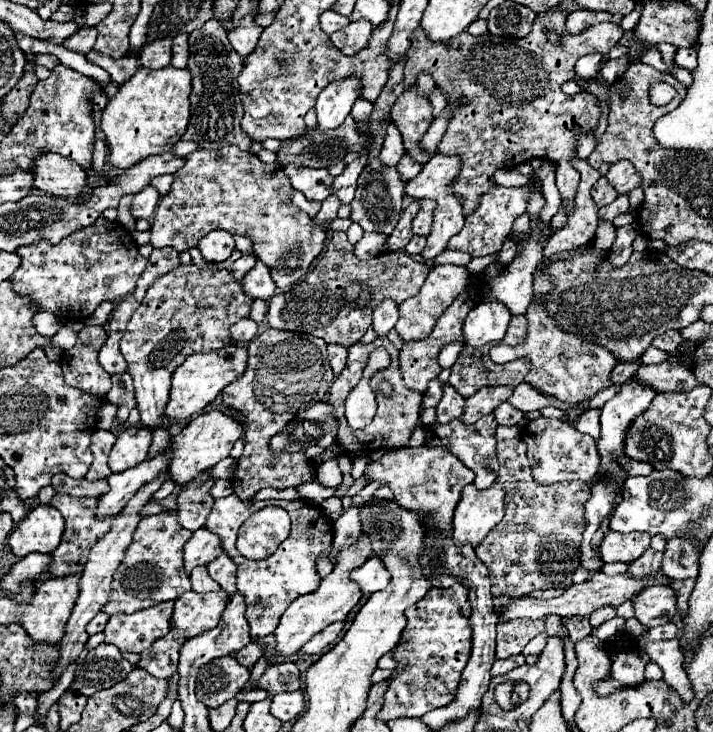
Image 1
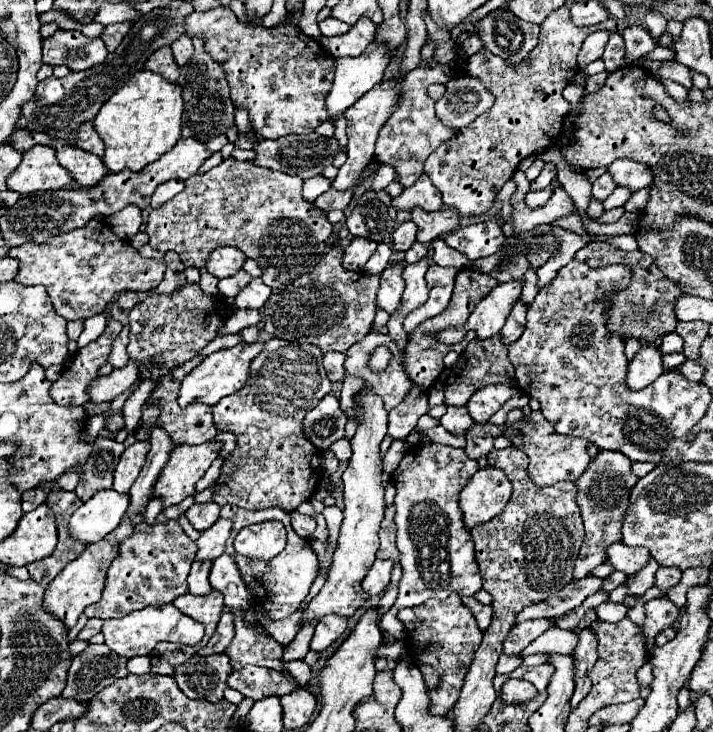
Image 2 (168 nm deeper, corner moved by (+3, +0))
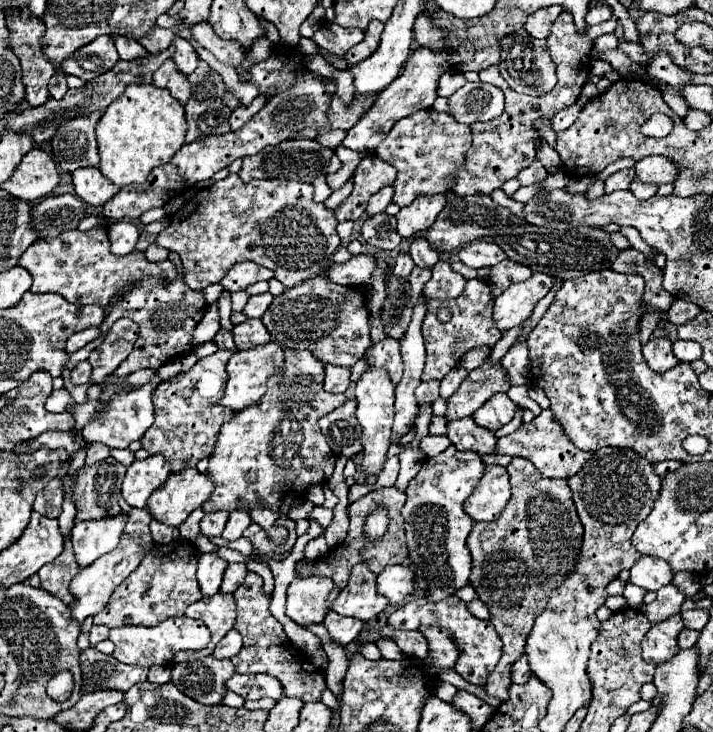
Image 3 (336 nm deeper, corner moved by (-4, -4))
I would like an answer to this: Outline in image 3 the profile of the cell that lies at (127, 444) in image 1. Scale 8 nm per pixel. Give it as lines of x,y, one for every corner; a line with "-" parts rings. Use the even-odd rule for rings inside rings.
149,455
147,459
135,459
127,467
127,475
123,479
121,495
131,507
145,507
151,491
161,487
171,473
169,463
163,455

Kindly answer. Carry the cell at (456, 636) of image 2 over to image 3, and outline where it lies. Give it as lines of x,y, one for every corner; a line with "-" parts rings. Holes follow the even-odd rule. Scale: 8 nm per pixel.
457,597
439,601
439,603
427,603
425,599
409,601
407,605
399,607
395,613
389,615
389,623
395,629
419,629
421,625
429,625
429,627
441,627
451,631
455,647
459,647
459,659
453,669
471,685
485,685
489,673
495,669
495,663
499,661
499,655
501,655
501,639
493,623
473,617
467,611
467,603

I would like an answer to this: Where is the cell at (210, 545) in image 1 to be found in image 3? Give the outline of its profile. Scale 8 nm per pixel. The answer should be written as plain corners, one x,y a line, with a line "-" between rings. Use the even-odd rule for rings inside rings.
233,511
233,513
229,513
229,521
227,521
227,527
223,529
221,537
225,541
235,541
243,535
243,529
247,529
249,523
251,523
251,517
245,511

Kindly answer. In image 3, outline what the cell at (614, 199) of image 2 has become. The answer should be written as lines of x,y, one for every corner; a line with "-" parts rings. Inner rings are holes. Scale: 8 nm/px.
633,181
631,183
631,187
629,187
629,191
637,197
637,199
649,199
649,197
653,197
655,193
657,193
657,187
655,185
645,185
645,183
639,183
639,181

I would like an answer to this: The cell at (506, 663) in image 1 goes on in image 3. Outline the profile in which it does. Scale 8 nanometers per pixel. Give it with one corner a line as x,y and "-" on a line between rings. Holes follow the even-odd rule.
521,655
511,669
511,681
513,683
527,683
527,679
531,677
531,669
529,669
529,661
527,655

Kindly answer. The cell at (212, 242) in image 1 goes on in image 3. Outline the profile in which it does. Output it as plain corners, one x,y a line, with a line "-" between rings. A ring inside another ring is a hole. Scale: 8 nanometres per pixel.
243,261
243,263
235,263
231,267
231,271
225,273
225,277
221,279
221,285
227,289
227,291
243,291
243,287
255,283
255,281
267,281
271,279
271,271
257,265
257,263
251,263
251,261

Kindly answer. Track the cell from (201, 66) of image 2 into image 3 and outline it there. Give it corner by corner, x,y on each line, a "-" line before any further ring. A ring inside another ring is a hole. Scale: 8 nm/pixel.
199,61
197,69
189,75
189,83
191,83
191,97
185,105
185,113
187,113
187,141
195,141
201,137
211,137
211,135
223,135
231,131
229,125
229,117
231,117
231,109
225,105
223,95
225,95
225,83
223,77
213,71
207,61

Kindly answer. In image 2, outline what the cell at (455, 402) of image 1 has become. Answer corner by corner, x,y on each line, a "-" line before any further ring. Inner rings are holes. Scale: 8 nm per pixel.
448,407
446,415
440,419
442,427
452,435
466,435
468,427
472,427
472,417
468,415
466,407

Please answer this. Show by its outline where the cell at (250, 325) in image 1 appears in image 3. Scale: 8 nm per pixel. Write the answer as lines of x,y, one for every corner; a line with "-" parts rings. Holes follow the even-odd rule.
219,349
217,353
199,359
187,373
175,377
173,381
159,383
157,389
153,391
155,423
143,435
141,445
151,455
161,453
171,465
171,471
195,467
199,459
209,457
215,447
219,427
227,419
231,419
233,411
217,405
219,395
223,395
223,387
227,381
225,363
231,355
233,355
231,349

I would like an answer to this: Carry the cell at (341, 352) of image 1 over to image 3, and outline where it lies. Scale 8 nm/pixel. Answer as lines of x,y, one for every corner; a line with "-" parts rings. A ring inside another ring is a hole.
325,365
325,391
331,393
345,393
349,387
349,377
351,371
347,367
337,367
337,365

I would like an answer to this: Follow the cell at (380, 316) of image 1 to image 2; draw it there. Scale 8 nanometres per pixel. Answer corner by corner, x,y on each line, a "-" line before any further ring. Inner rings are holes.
394,261
380,275
380,289
378,289
378,303
376,305
388,313
396,311
396,307
400,305
400,297
404,291
404,279
402,279
404,267
406,267
404,261

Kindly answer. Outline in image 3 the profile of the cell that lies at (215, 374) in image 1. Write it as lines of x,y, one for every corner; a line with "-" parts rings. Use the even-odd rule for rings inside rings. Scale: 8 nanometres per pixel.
273,341
267,345
257,345
249,351
235,351
227,363
227,387
223,397
219,399
219,405
223,407
231,407
233,411
241,411
243,407
249,407
251,403
257,403
261,399
261,395
265,393
265,383
267,377
281,367
283,361
283,349
279,345
275,345

